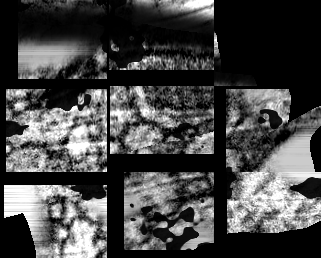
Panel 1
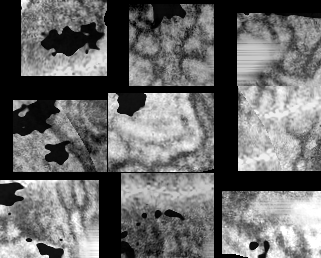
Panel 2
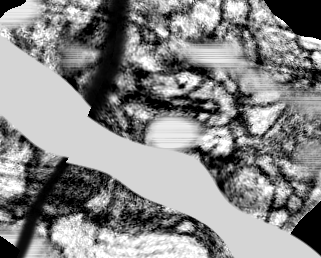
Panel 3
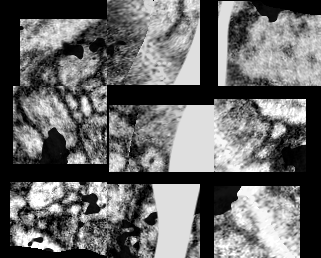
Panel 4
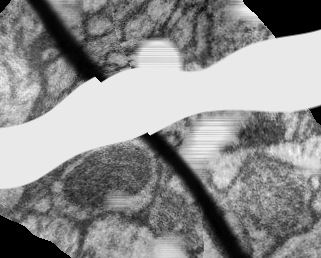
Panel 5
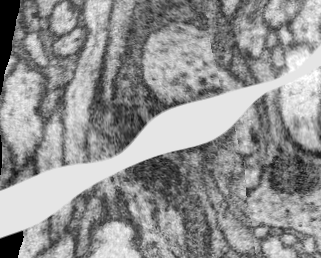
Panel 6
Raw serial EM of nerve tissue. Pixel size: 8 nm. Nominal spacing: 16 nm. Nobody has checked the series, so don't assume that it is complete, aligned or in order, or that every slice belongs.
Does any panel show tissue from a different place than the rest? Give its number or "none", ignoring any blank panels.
6

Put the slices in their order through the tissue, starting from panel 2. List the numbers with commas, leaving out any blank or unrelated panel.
2, 4, 1, 5, 3

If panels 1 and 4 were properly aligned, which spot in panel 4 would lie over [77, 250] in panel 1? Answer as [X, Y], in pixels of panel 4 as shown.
[42, 196]

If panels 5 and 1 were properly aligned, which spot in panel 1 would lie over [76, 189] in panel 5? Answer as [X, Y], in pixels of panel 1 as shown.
[209, 93]

